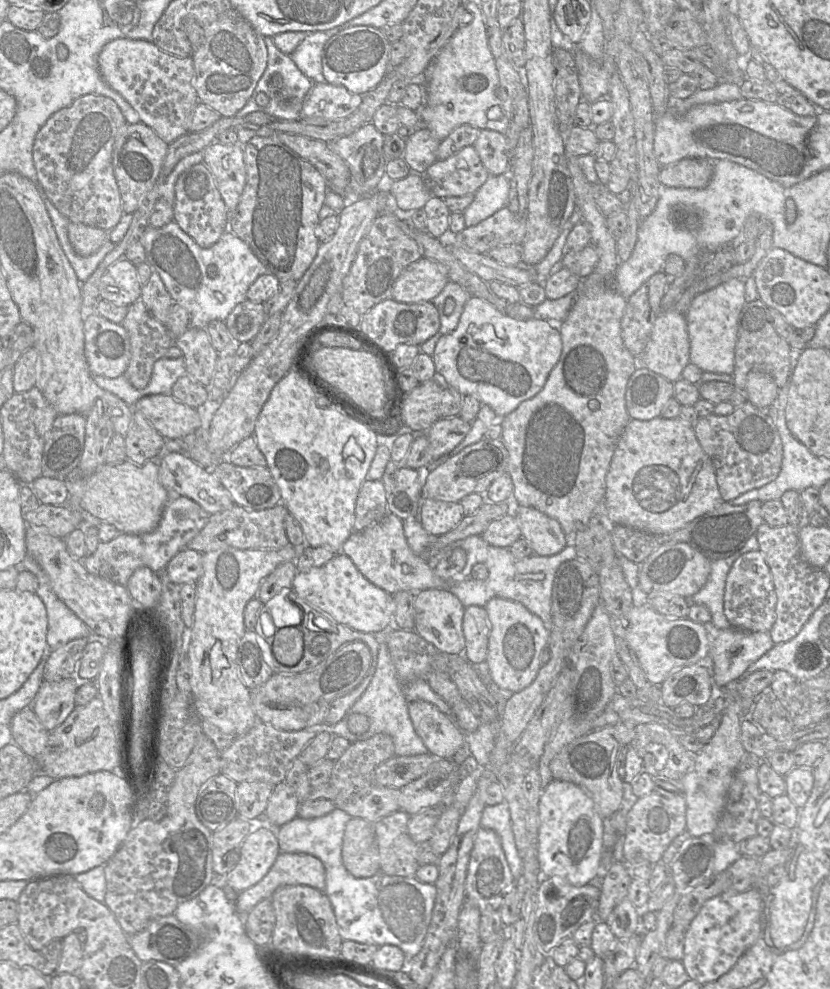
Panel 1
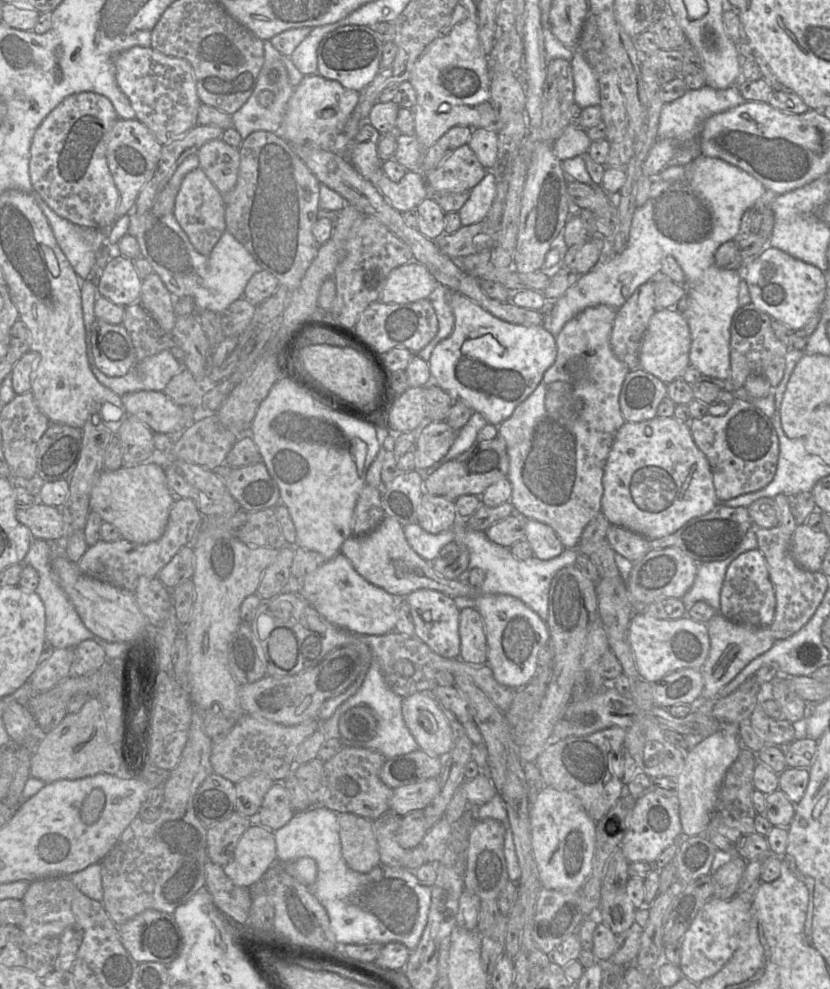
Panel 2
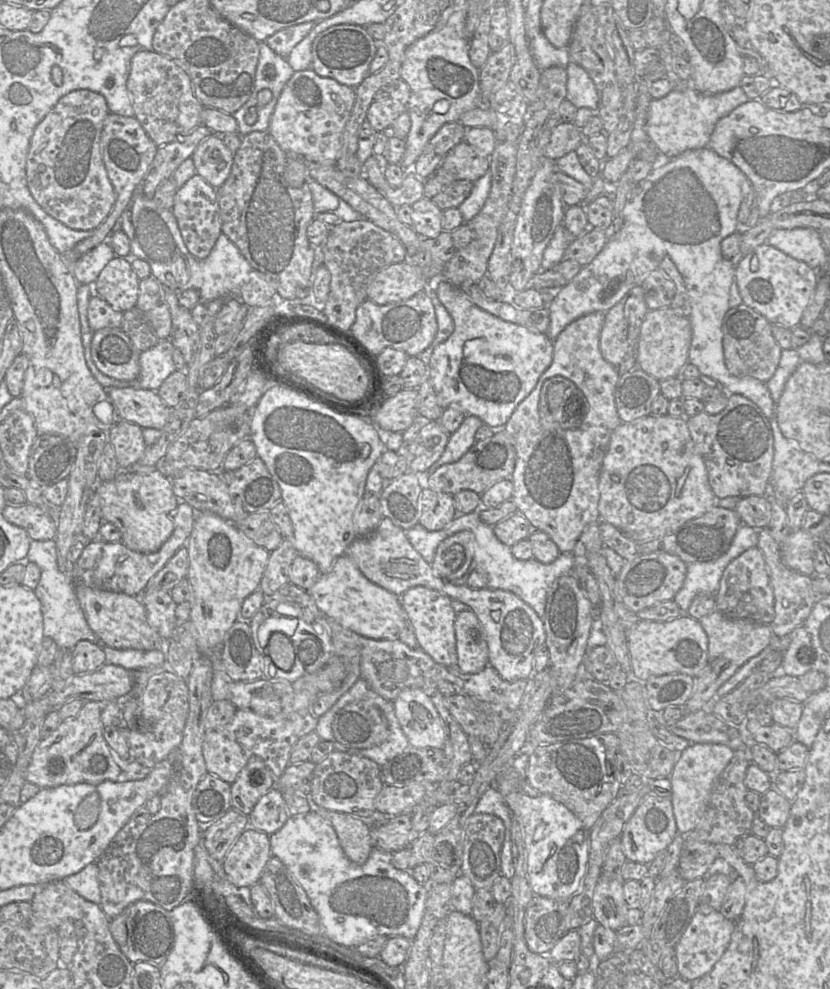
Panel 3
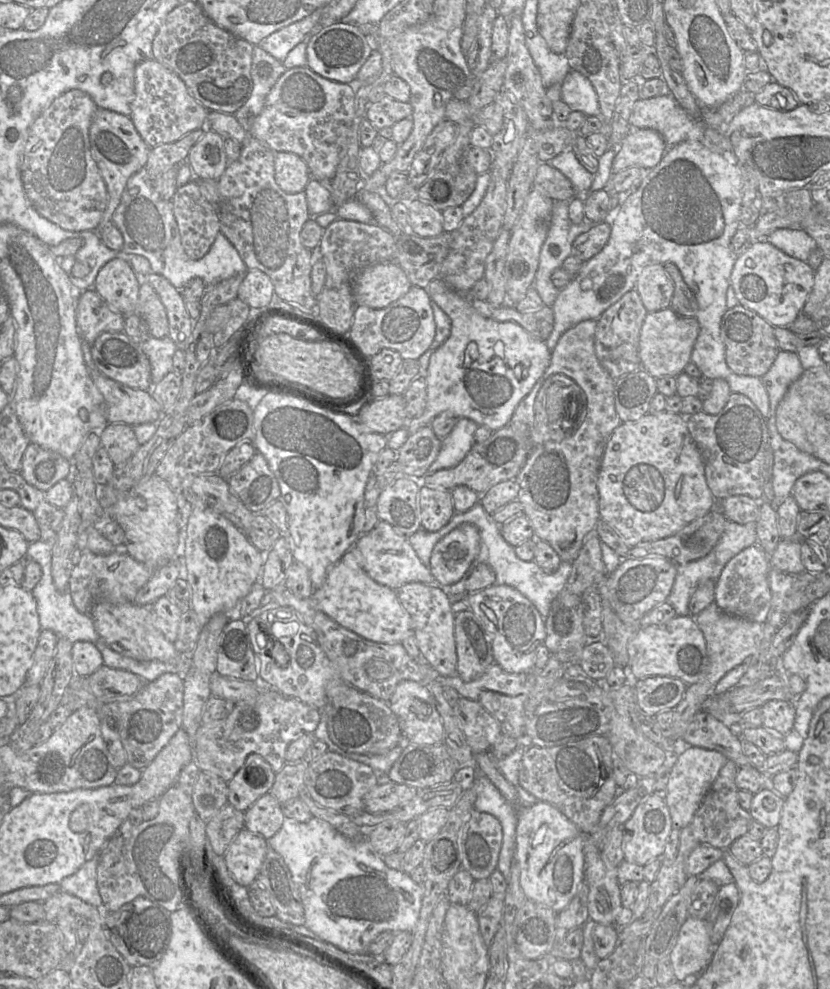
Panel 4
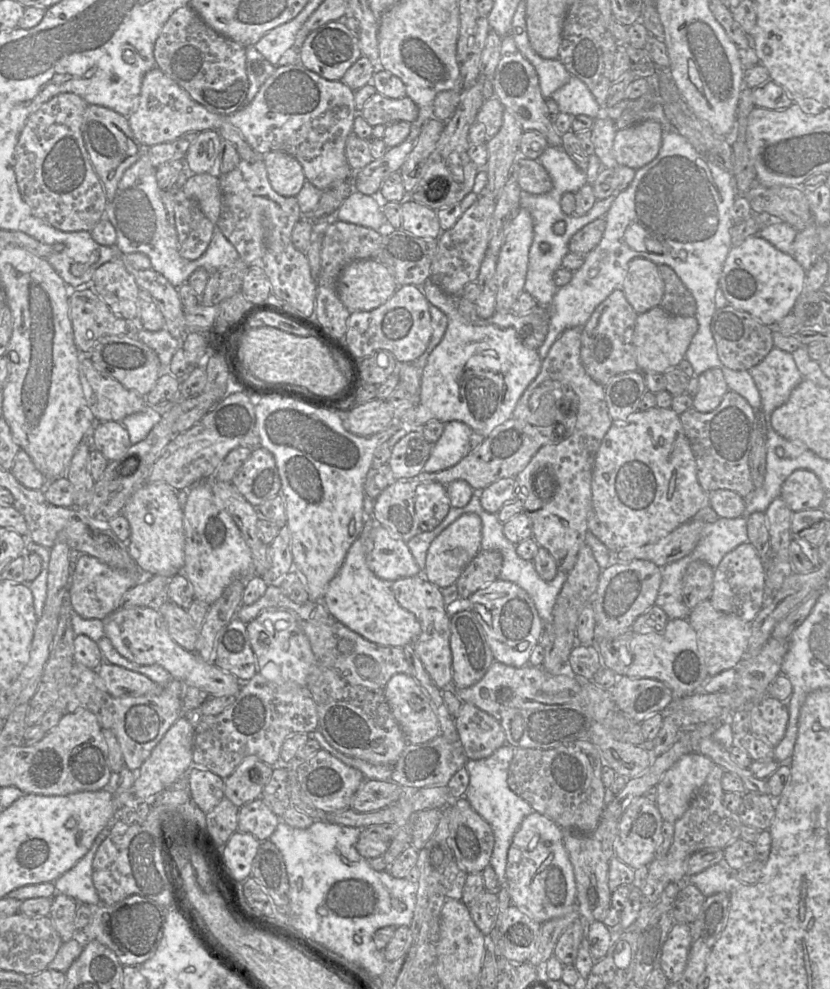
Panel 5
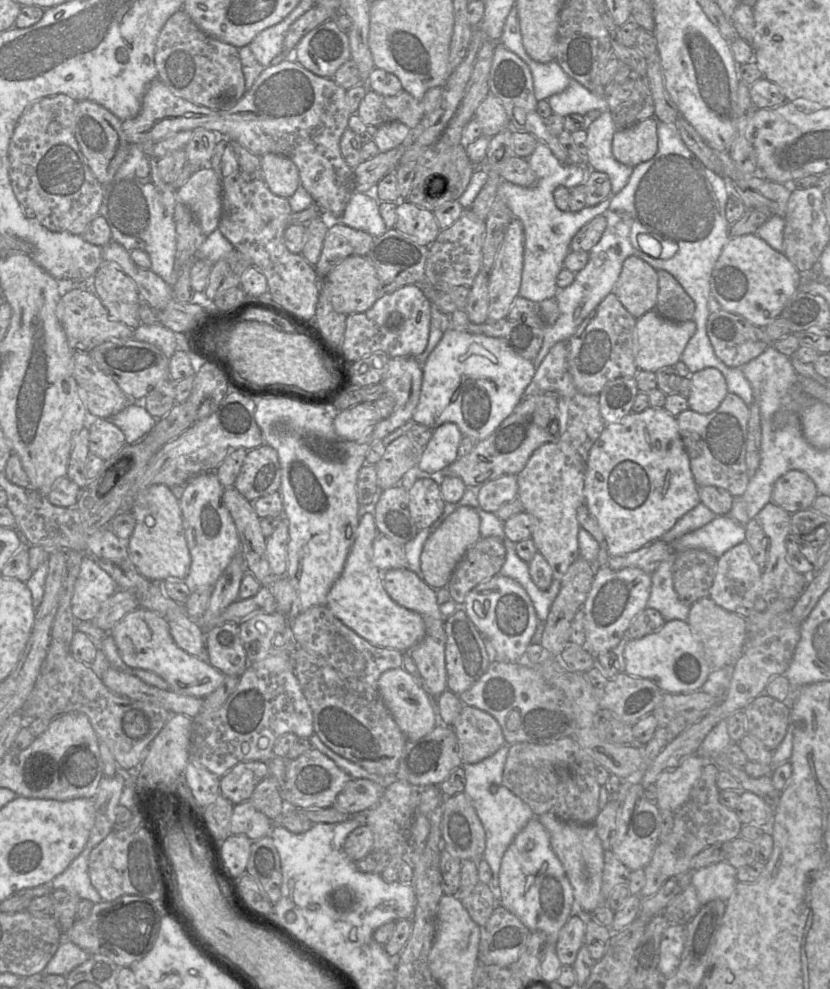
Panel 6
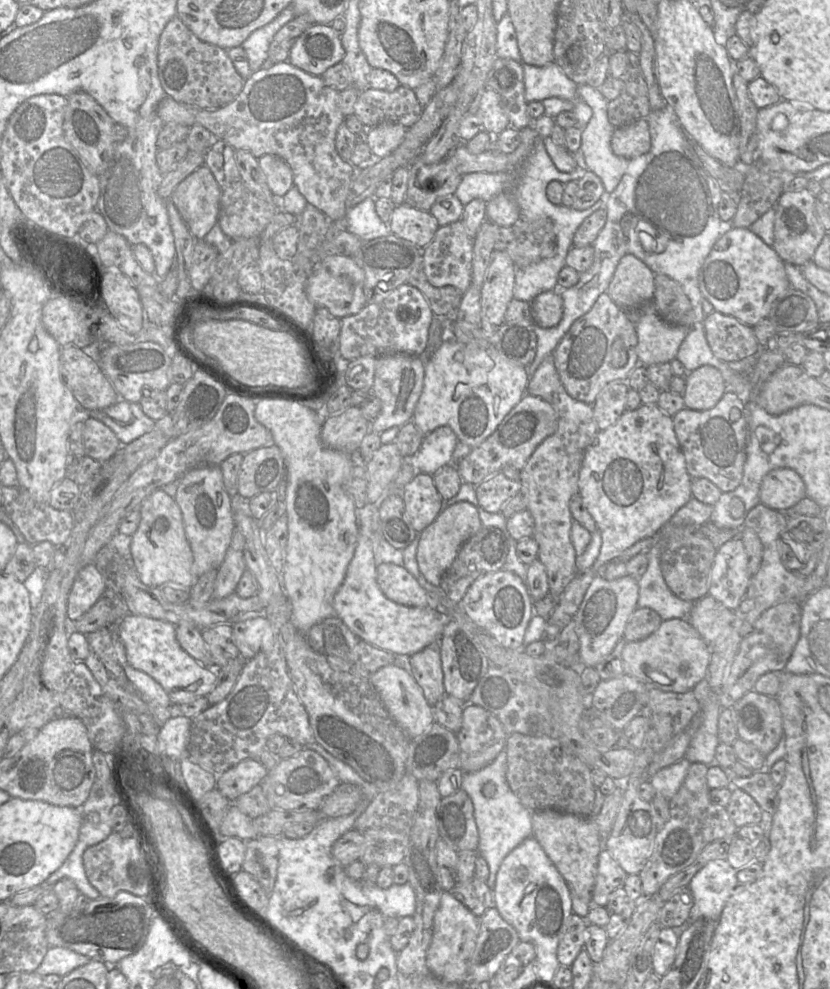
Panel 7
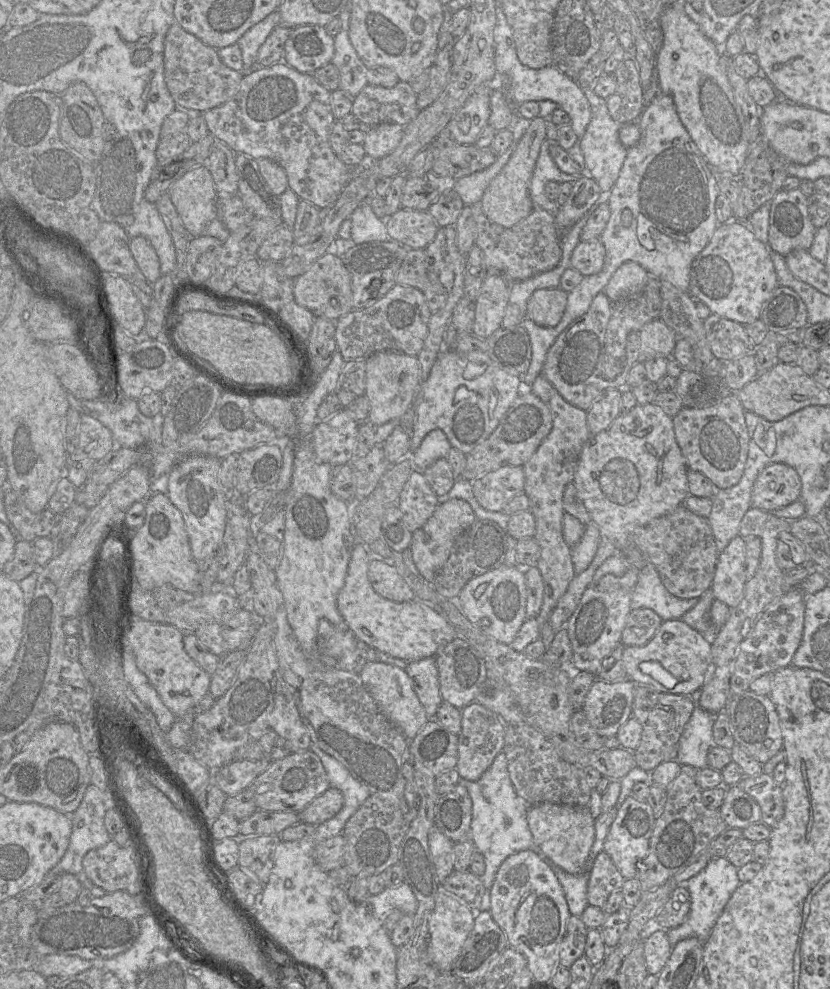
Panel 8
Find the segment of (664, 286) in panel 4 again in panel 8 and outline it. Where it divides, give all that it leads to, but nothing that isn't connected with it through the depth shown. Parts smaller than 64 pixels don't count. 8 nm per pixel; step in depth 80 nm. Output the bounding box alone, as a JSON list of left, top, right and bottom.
[603,262,649,301]

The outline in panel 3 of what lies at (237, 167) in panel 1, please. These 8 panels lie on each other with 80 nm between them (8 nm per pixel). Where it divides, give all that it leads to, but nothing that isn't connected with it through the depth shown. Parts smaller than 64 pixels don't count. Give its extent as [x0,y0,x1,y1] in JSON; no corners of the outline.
[191,133,234,189]

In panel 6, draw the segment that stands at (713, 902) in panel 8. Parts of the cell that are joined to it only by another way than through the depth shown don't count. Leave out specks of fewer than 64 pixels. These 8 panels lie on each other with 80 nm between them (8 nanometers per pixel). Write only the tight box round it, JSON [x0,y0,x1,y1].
[691,861,737,905]

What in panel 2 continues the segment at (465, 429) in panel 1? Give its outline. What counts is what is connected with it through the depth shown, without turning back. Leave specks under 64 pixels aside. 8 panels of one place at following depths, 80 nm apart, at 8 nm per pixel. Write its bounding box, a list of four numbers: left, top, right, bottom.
[411,421,457,470]

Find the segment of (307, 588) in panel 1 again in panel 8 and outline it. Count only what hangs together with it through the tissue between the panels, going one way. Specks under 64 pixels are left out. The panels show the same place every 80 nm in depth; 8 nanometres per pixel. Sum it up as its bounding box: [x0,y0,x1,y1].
[337,544,457,662]

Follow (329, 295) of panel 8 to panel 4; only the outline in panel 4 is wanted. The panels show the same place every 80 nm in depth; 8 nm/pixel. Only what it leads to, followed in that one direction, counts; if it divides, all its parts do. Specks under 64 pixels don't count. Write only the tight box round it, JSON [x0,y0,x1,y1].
[353,261,412,309]

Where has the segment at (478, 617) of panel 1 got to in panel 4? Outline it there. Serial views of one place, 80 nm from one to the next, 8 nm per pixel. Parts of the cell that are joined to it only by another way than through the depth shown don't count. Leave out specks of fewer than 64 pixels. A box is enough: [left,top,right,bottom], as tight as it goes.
[454,609,494,682]

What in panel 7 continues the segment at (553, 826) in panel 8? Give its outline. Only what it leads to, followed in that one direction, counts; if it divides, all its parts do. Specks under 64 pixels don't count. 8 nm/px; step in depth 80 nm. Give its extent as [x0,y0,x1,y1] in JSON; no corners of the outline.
[532,809,601,901]

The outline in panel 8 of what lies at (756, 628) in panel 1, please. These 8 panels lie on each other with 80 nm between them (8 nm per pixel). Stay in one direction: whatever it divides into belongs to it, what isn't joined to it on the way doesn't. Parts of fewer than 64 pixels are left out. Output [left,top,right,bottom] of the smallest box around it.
[710,534,746,607]

